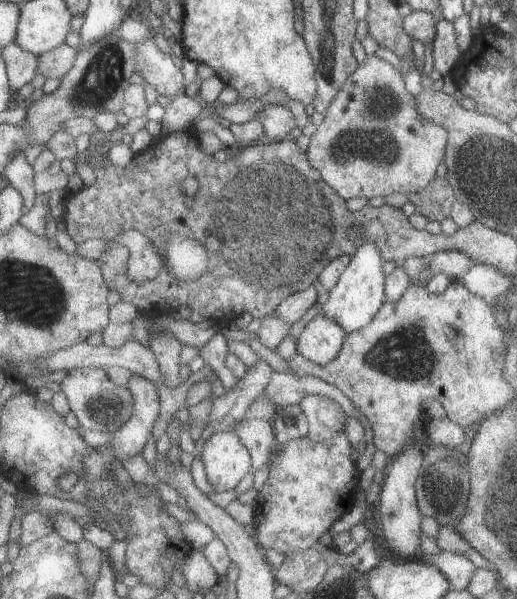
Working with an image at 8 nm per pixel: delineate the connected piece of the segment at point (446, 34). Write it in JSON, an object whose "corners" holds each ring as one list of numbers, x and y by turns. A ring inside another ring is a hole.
{"corners":[[440,19,432,47,435,76,450,75,453,68,457,66,461,53,457,45,457,34,453,27,453,21]]}

